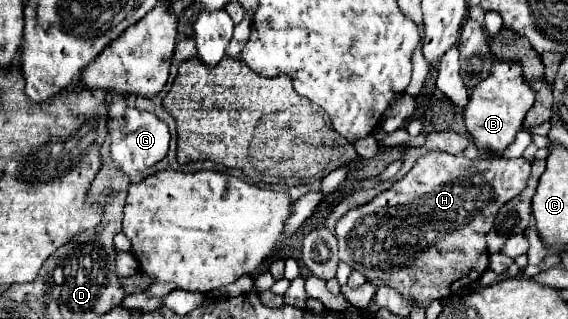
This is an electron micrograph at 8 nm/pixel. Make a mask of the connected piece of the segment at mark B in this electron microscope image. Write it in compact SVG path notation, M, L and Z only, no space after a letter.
M496 62L488 78L472 90L470 102L464 110L464 122L474 138L474 144L482 150L492 150L492 152L500 152L508 148L514 142L518 130L522 128L524 116L534 102L536 102L536 94L528 86L528 82L524 82L524 74L520 66L510 62Z

